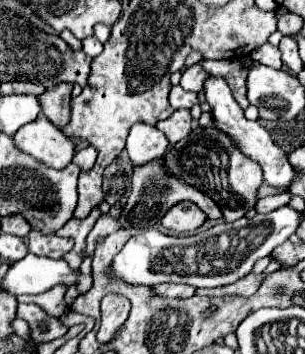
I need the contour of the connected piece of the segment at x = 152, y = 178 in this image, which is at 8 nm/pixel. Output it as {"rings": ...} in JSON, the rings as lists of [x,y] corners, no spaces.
{"rings":[[[159,161],[143,165],[143,167],[135,167],[133,175],[131,175],[131,183],[133,183],[133,191],[131,191],[129,201],[123,207],[121,215],[117,215],[117,217],[113,217],[113,215],[101,215],[97,219],[93,231],[87,235],[87,247],[85,247],[85,255],[87,257],[93,253],[97,237],[107,237],[107,235],[111,235],[111,233],[115,233],[119,229],[131,229],[131,231],[137,233],[137,231],[143,231],[147,227],[153,227],[155,223],[159,223],[163,219],[165,211],[169,207],[173,207],[175,203],[179,203],[179,201],[191,201],[191,203],[195,203],[197,207],[201,207],[205,211],[205,215],[209,219],[215,219],[215,221],[223,219],[223,215],[219,211],[219,205],[215,205],[213,199],[209,199],[205,193],[197,191],[195,187],[191,187],[191,185],[179,181],[179,179],[173,179],[171,175],[167,175],[167,171],[161,167]]]}

